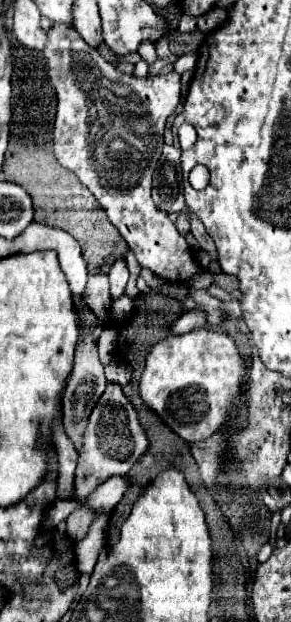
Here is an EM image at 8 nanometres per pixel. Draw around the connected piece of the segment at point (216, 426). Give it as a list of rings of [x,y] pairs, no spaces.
[[[201,327],[183,335],[169,335],[155,343],[147,355],[139,381],[141,399],[185,441],[199,443],[217,433],[235,411],[235,401],[247,383],[247,361],[239,355],[235,341],[219,327]]]

